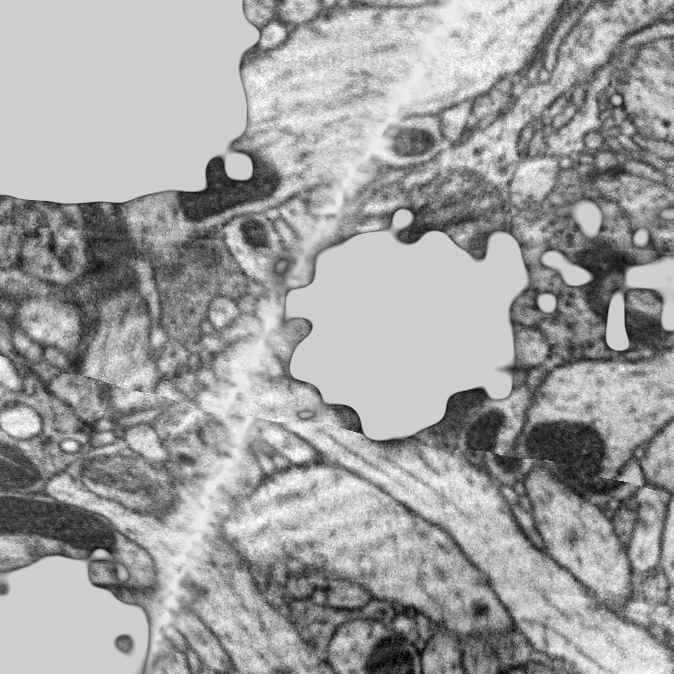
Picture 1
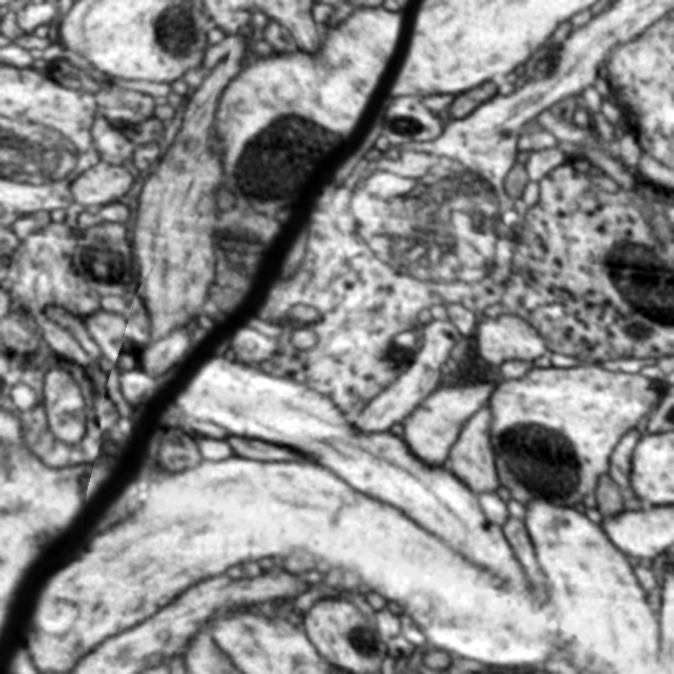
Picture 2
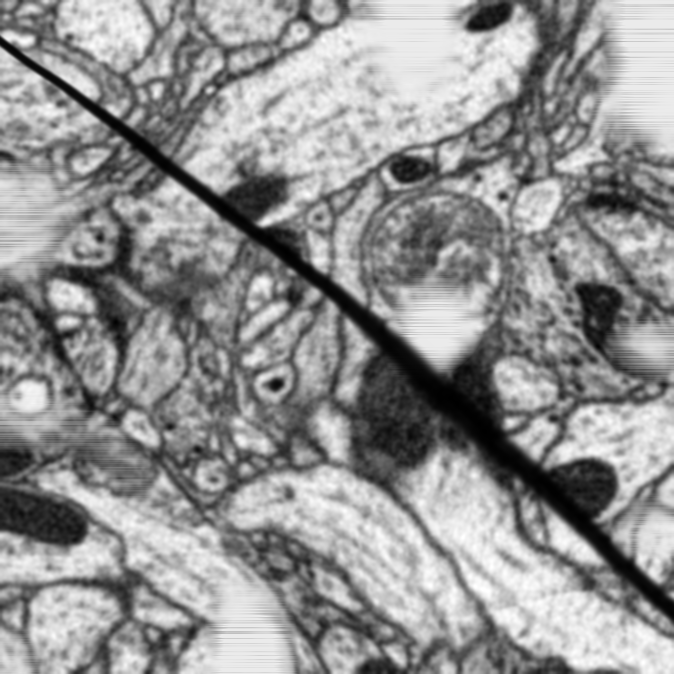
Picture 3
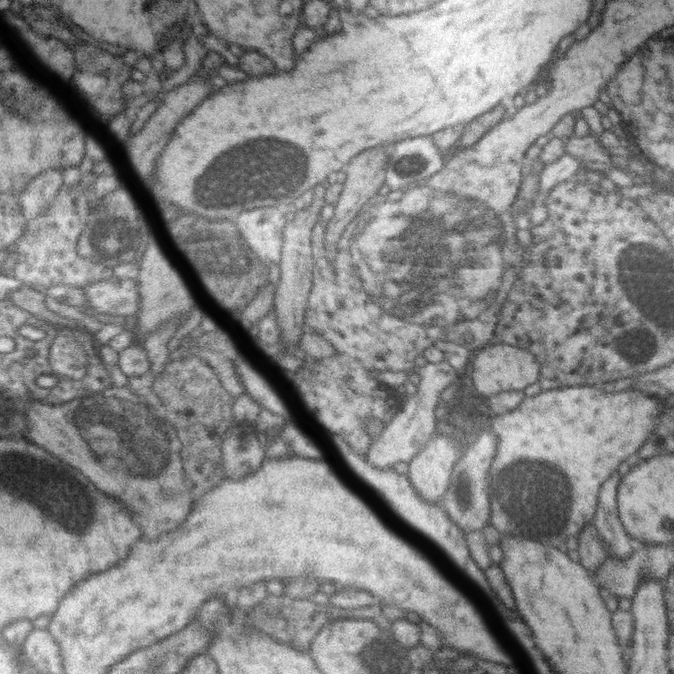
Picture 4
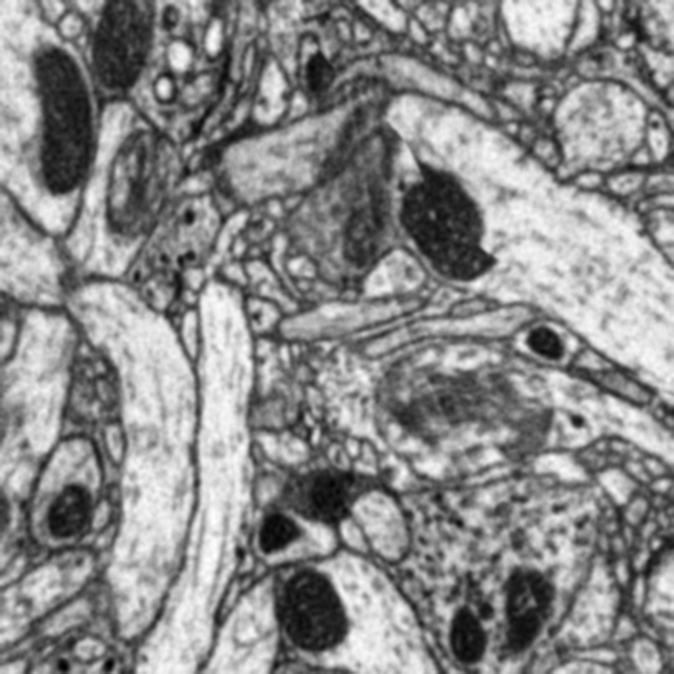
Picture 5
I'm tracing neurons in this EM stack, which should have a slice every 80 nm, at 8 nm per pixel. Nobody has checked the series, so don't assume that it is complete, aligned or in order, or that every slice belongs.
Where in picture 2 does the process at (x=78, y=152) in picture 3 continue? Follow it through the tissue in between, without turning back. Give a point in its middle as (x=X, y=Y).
(x=101, y=185)

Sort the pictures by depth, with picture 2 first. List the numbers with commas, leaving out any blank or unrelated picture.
2, 4, 5, 1, 3

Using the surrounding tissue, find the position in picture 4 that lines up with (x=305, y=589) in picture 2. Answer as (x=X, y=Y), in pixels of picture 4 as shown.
(x=315, y=614)

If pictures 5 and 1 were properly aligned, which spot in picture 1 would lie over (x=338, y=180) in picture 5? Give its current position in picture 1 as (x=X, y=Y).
(x=154, y=262)

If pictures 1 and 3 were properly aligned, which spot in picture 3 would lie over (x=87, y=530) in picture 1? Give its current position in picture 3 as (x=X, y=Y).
(x=59, y=521)

